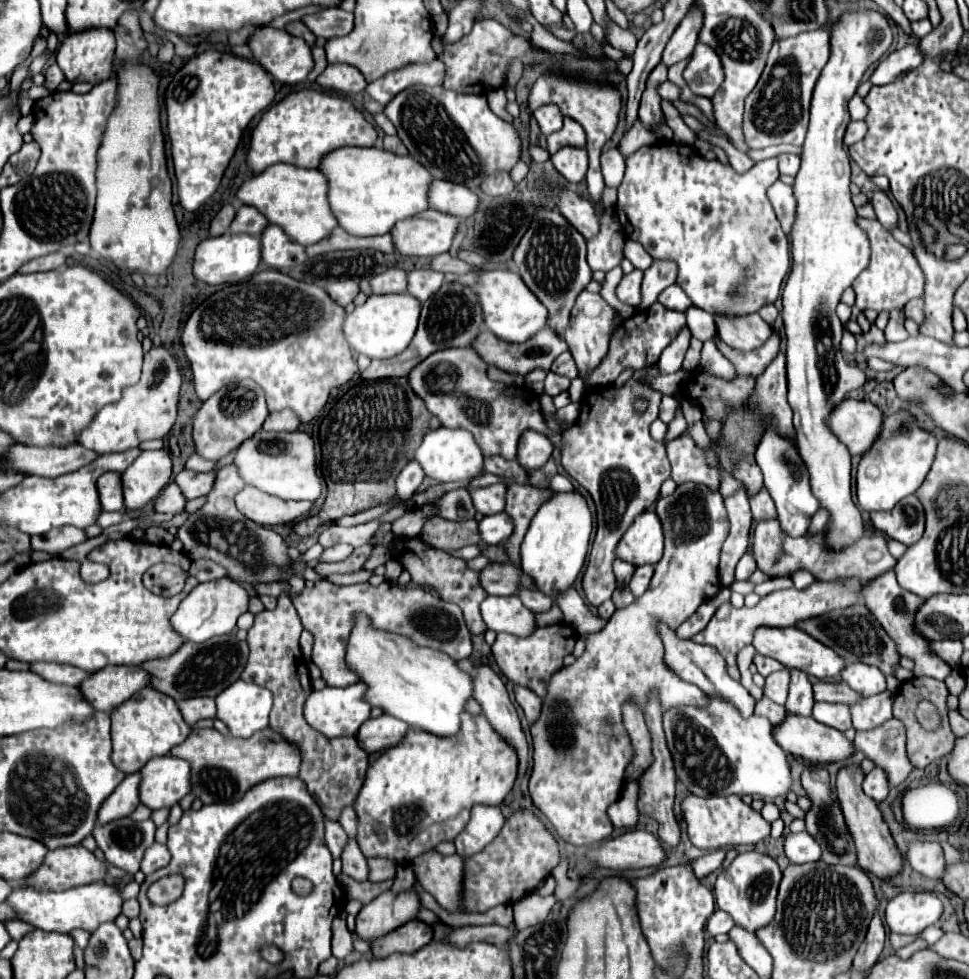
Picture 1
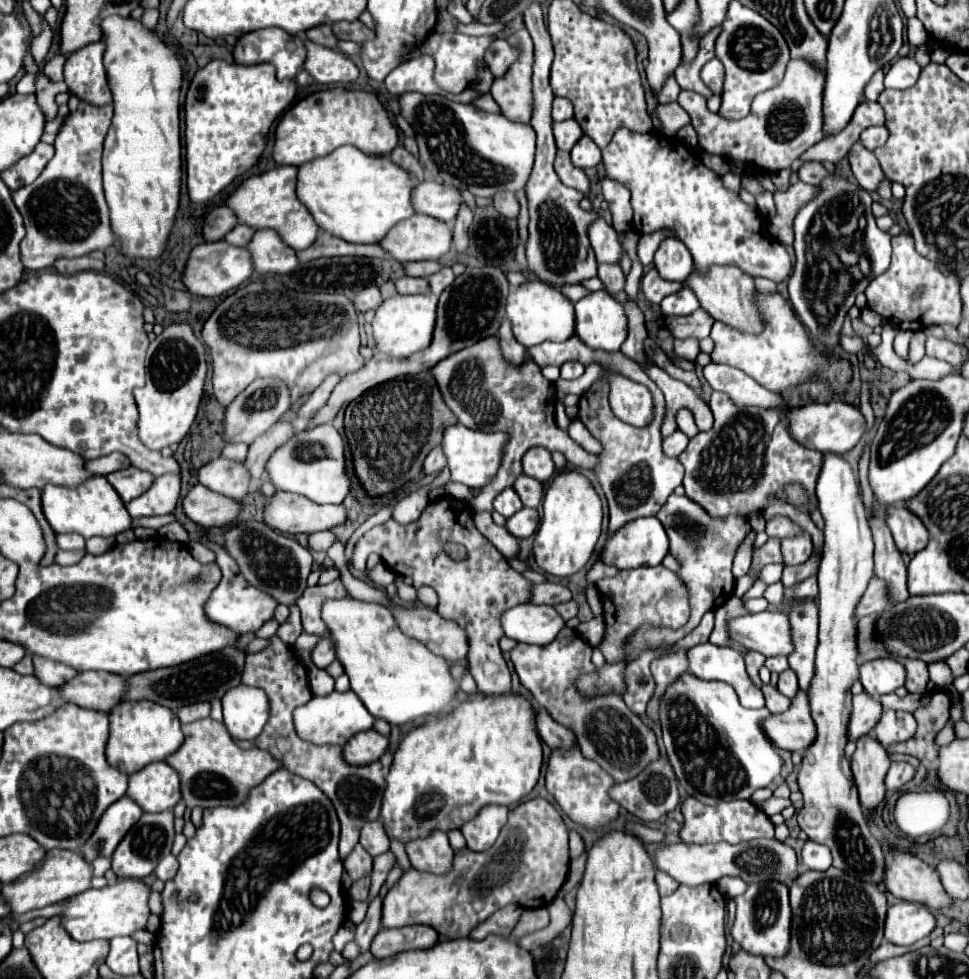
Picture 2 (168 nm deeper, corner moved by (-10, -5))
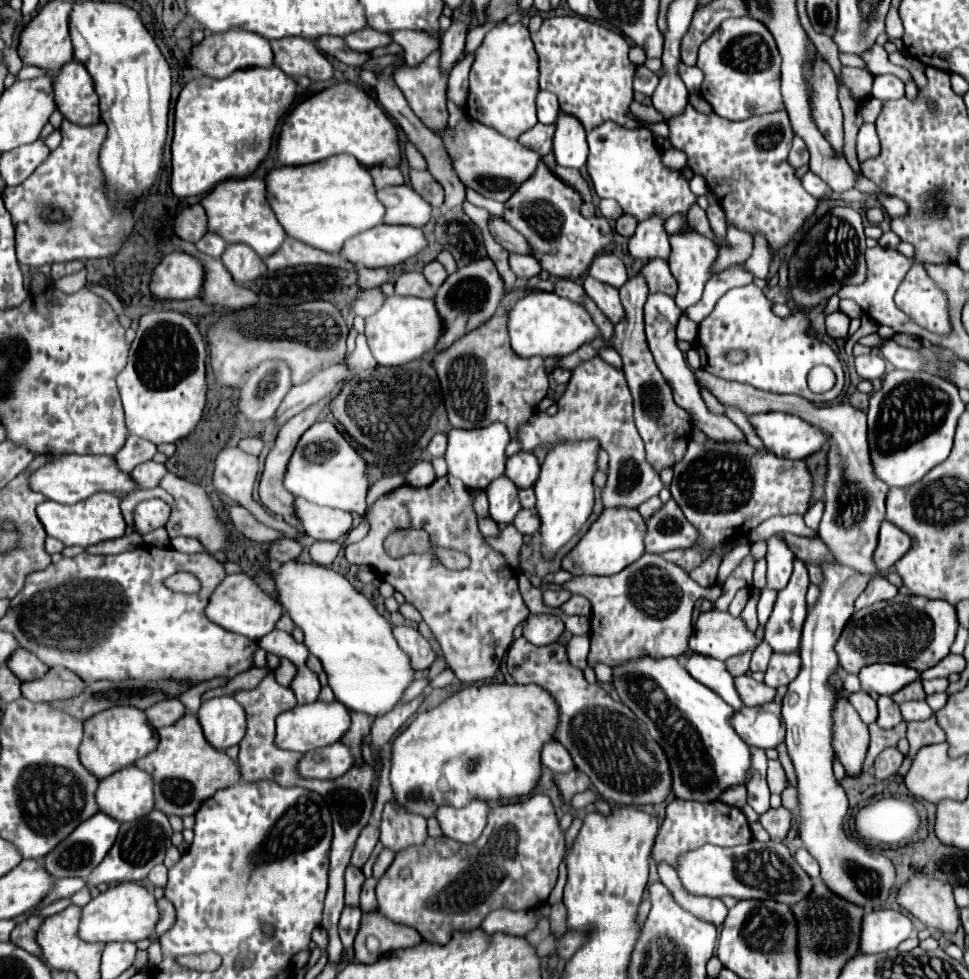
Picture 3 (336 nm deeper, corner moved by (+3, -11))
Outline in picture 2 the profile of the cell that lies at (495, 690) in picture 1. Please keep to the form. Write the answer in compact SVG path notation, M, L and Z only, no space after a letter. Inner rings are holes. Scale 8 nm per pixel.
M444 496L436 502L428 502L418 522L400 526L388 520L368 530L354 546L352 566L360 572L366 570L368 554L376 552L392 570L414 580L414 588L428 584L438 594L438 614L446 620L454 620L468 634L468 664L470 674L478 684L478 692L484 696L504 696L510 692L510 670L498 648L498 640L504 636L500 626L500 614L512 606L528 602L530 580L512 570L506 558L476 530L472 512L466 502ZM444 544L466 546L466 558L454 560L446 554Z

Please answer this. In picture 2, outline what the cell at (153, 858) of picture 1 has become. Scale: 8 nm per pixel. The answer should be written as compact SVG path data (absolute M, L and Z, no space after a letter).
M168 854L166 858L160 860L160 864L156 866L154 874L156 874L162 882L166 882L166 880L170 880L170 878L176 874L176 870L178 870L178 860L176 860L172 854Z

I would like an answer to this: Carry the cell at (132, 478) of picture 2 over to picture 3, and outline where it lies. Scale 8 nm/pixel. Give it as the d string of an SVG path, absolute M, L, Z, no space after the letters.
M151 460L151 462L139 464L137 468L133 468L131 476L133 476L133 480L137 482L139 488L147 490L147 488L155 488L155 486L159 486L161 476L165 476L165 472L167 472L165 464L159 464L159 462L153 462L153 460Z

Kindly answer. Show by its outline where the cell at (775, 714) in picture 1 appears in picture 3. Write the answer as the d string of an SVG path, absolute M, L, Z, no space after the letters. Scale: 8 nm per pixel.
M747 674L735 678L735 688L737 688L737 694L741 696L741 700L743 700L745 706L767 704L767 702L771 702L775 698L775 692L777 692L775 688L767 686L765 682L755 682Z

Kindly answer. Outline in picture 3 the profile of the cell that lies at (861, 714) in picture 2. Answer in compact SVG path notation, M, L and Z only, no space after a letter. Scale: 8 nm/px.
M855 692L855 694L849 694L849 700L865 724L871 724L877 720L877 702L873 700L871 694Z

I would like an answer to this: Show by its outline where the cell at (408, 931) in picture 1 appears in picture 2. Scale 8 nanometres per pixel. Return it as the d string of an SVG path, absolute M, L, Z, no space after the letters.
M404 926L380 930L370 946L374 958L382 960L404 950L428 950L438 942L438 932L432 926Z

